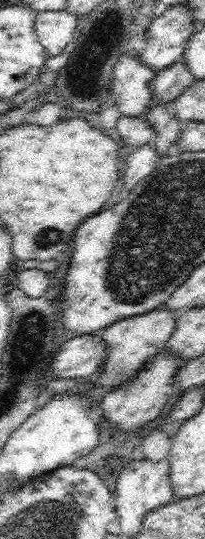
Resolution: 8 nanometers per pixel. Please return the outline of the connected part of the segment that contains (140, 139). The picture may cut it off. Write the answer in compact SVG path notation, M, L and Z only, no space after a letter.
M122 114L117 121L116 131L120 134L122 146L125 150L155 143L156 134L154 128L145 120L144 115L130 117Z

